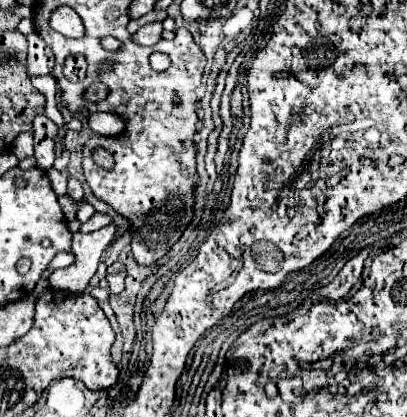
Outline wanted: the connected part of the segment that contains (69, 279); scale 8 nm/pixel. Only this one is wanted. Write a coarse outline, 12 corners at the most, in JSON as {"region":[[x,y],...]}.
{"region":[[115,225],[73,233],[75,263],[55,269],[51,287],[83,293]]}

